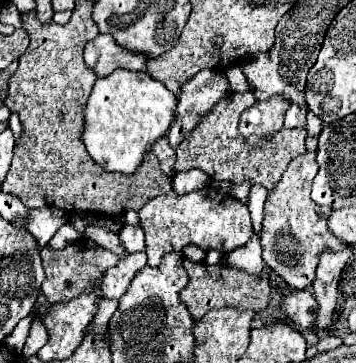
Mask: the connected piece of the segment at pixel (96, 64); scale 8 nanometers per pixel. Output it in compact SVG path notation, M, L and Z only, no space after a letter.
M97 35L93 41L89 41L85 45L83 59L85 65L97 73L97 77L107 77L115 69L141 71L147 61L145 55L123 51L123 47L119 47L111 35Z

